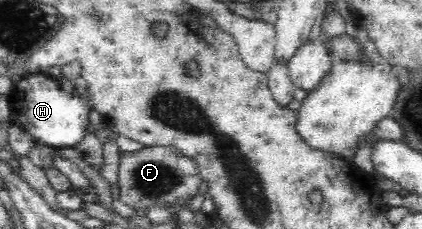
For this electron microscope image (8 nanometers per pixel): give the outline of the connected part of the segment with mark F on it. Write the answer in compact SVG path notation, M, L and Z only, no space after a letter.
M145 146L134 152L120 152L120 201L144 209L153 203L173 203L177 206L191 201L198 193L202 178L192 158L173 146Z

